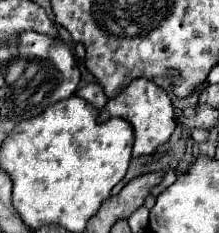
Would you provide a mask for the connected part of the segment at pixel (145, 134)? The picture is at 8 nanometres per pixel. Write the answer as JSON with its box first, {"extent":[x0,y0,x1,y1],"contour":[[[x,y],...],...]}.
{"extent":[99,79,175,157],"contour":[[[135,79],[129,83],[129,87],[115,99],[109,99],[105,109],[99,113],[101,121],[107,121],[111,117],[121,117],[131,123],[133,135],[135,135],[135,147],[133,147],[133,157],[141,155],[151,155],[159,145],[163,145],[171,133],[175,131],[175,113],[169,95],[157,87],[151,79]]]}

